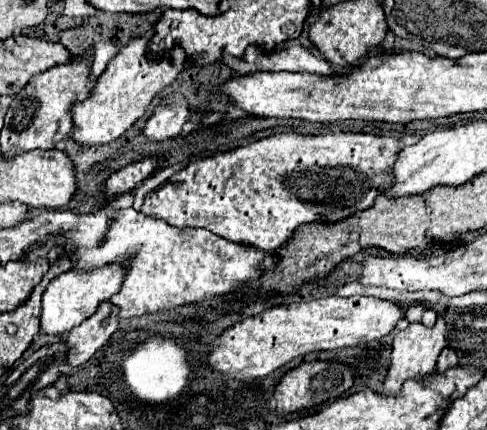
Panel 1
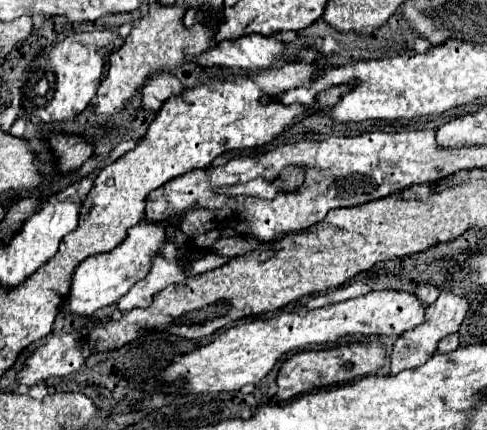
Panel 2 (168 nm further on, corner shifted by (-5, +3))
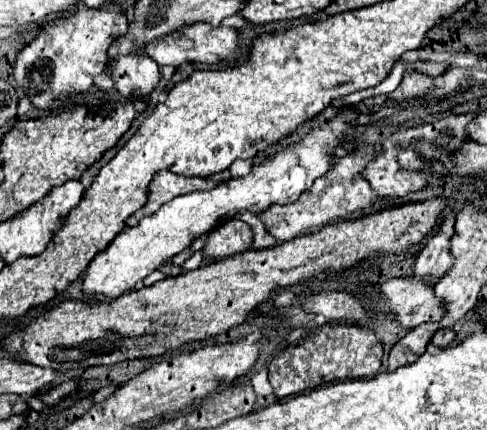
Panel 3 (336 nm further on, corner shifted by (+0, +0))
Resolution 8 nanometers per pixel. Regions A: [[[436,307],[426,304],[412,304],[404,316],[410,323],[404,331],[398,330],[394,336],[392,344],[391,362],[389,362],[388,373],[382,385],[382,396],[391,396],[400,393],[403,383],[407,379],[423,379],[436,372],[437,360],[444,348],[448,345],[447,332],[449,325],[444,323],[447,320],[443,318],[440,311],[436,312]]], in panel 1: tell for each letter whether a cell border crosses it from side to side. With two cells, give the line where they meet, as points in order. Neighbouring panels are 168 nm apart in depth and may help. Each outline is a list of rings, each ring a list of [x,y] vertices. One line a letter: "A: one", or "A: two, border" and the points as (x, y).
A: two, border (440, 315), (431, 327), (417, 322), (410, 324)

